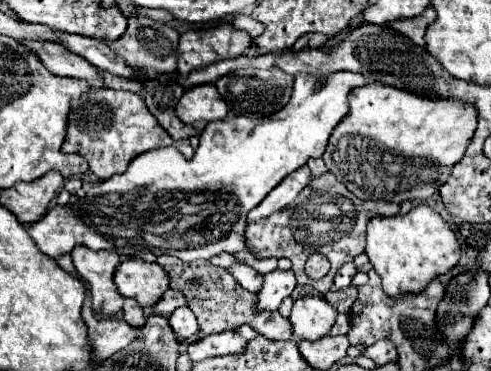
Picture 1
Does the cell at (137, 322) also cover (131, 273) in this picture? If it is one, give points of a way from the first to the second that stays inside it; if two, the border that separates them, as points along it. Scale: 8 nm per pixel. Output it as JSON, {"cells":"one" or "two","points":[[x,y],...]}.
{"cells":"two","points":[[125,299],[131,298],[136,300],[136,302],[138,302],[138,304],[147,311]]}

